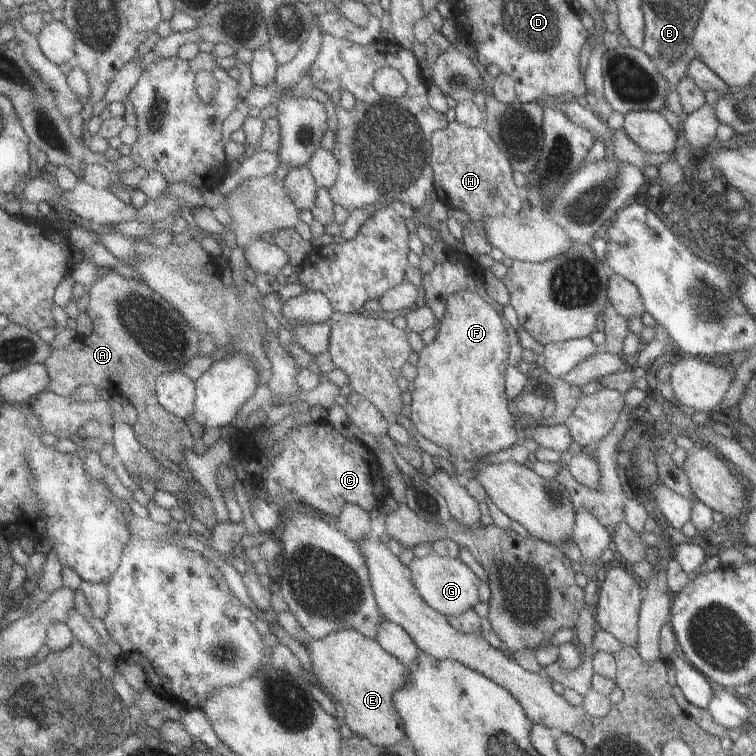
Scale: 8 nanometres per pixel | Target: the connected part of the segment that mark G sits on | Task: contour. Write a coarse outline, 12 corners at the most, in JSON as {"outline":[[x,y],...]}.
{"outline":[[430,552],[407,568],[427,606],[474,609],[480,580],[459,558]]}

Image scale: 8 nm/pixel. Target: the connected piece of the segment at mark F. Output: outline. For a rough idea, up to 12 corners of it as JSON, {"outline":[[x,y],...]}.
{"outline":[[452,294],[407,416],[470,462],[517,443],[508,324]]}

